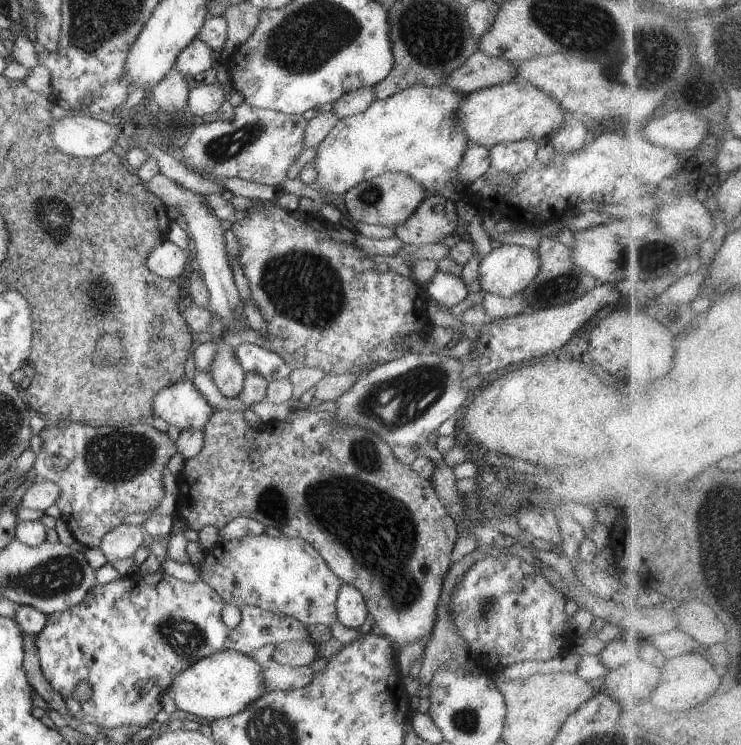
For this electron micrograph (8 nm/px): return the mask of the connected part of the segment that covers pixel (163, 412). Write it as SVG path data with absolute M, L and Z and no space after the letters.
M180 378L152 398L152 412L153 416L182 431L186 428L205 429L214 408L206 402L191 380Z

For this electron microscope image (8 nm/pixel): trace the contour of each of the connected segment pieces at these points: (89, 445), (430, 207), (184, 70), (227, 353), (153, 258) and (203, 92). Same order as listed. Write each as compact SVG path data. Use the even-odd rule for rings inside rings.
M51 422L40 432L42 447L32 468L26 472L26 481L54 482L60 488L60 498L56 506L62 514L62 520L83 548L98 547L102 537L120 526L131 514L152 514L165 496L163 488L163 470L176 454L176 444L166 433L145 423L137 423L128 427L92 427L86 423L68 422L66 426L58 426Z
M429 195L406 220L396 226L395 237L400 242L410 245L433 244L444 241L446 236L456 233L458 229L456 202L439 195ZM442 204L446 214L434 212Z
M196 38L178 54L175 66L182 76L195 77L197 74L216 67L215 63L214 50L206 46L206 42Z
M210 320L207 332L214 337L216 344L216 356L212 360L209 374L222 396L235 398L244 387L246 372L236 358L235 348L224 343L224 328L216 328Z
M167 239L158 242L146 258L146 267L150 272L162 279L175 280L185 275L191 268L189 265L189 249L182 249Z
M216 83L192 88L188 94L186 112L190 113L195 121L199 120L212 112L219 112L222 104L226 102L224 98L224 90Z

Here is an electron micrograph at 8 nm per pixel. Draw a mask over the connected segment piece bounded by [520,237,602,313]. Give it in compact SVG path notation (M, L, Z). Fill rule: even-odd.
M544 237L541 240L540 246L536 250L538 260L540 262L540 270L536 274L536 278L520 292L522 296L526 296L532 306L530 306L530 313L536 310L546 310L546 308L560 306L560 304L568 304L572 300L576 300L591 290L599 287L602 283L594 280L590 274L586 274L584 270L572 264L572 250L570 246L562 244L558 239Z

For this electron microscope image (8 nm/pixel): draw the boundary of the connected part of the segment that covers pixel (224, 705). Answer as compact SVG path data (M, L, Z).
M232 650L216 652L180 670L172 678L170 696L176 708L188 714L195 714L208 721L216 721L238 714L268 691L264 688L263 668L250 655L238 654Z

